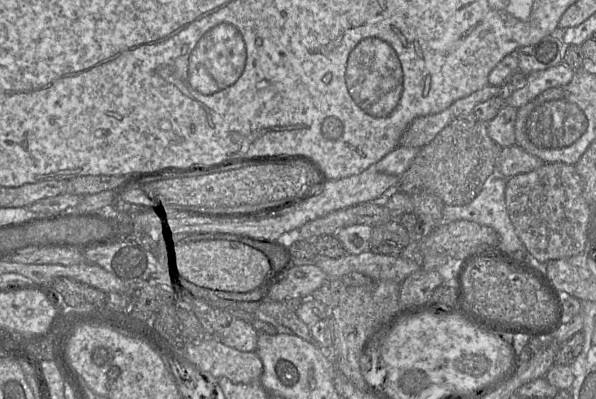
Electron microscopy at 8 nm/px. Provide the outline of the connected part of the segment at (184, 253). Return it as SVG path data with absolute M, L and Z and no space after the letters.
M199 240L172 249L172 265L195 284L211 290L250 292L262 285L271 270L267 256L240 242Z

